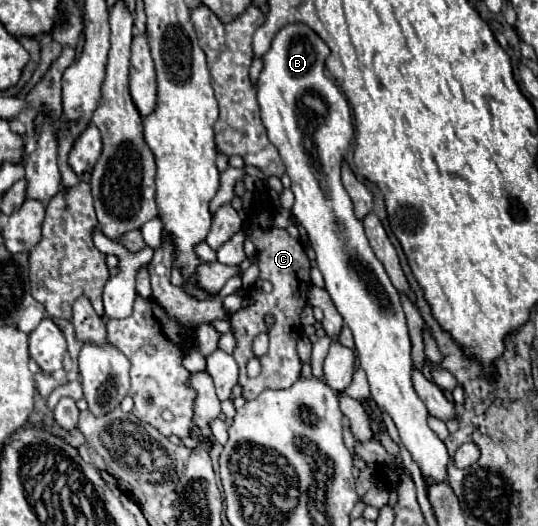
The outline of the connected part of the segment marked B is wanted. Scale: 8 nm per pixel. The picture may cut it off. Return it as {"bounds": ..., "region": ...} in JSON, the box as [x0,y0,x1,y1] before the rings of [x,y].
{"bounds":[257,24,447,482],"region":[[[287,24],[281,28],[263,56],[265,66],[257,80],[261,118],[293,182],[295,204],[291,212],[307,230],[311,248],[317,254],[317,266],[325,278],[325,290],[353,332],[359,362],[371,386],[371,398],[395,422],[401,444],[421,468],[423,480],[447,482],[447,448],[429,428],[429,412],[413,390],[411,340],[399,292],[371,250],[363,222],[353,214],[353,202],[341,182],[341,162],[349,148],[353,126],[347,98],[325,72],[327,56],[327,44],[309,26]]]}

